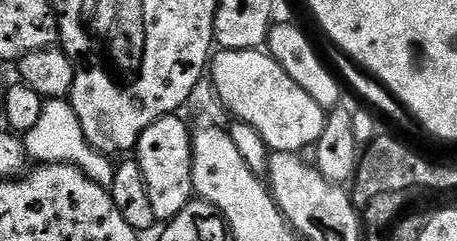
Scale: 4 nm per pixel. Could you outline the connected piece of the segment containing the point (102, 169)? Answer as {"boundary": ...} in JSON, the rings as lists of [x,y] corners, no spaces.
{"boundary":[[[70,99],[44,100],[41,118],[22,137],[22,142],[27,148],[28,157],[36,165],[40,164],[72,164],[83,171],[93,182],[102,188],[110,190],[113,186],[113,174],[116,165],[112,157],[104,152],[98,152],[85,138],[85,130],[81,130],[81,118],[73,110]]]}

